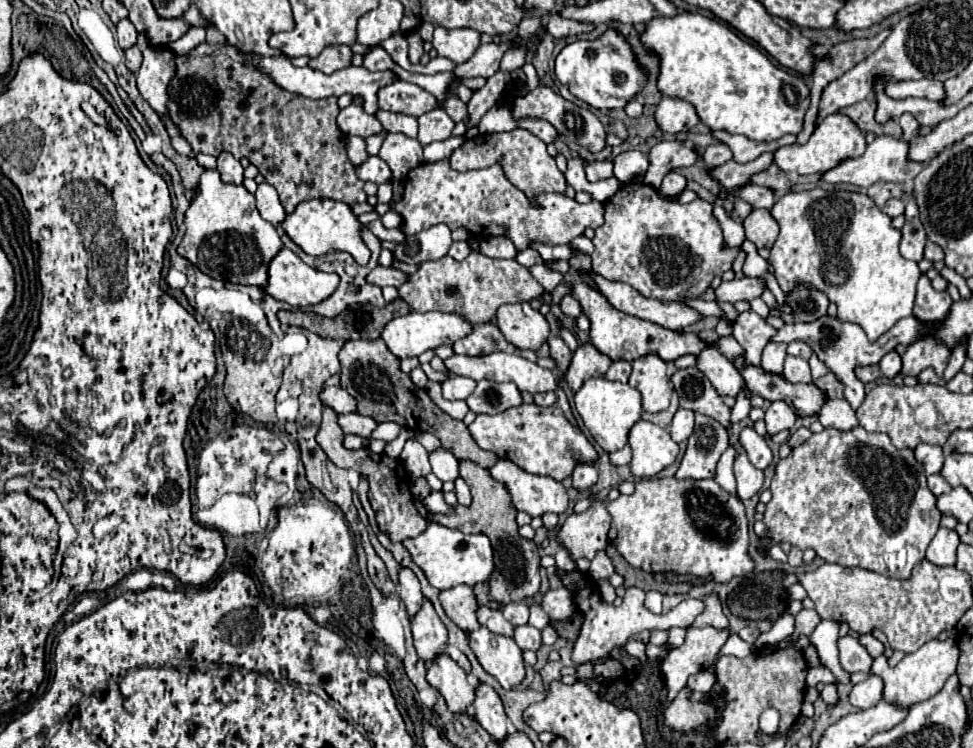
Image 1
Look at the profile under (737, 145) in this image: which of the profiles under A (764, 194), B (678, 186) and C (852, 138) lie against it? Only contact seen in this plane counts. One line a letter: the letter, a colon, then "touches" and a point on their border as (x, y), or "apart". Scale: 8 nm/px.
A: apart
B: apart
C: touches (783, 146)

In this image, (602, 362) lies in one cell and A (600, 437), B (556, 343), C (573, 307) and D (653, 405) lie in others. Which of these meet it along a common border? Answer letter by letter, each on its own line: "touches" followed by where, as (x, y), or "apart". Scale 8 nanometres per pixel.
A: touches (588, 378)
B: touches (569, 365)
C: apart
D: apart

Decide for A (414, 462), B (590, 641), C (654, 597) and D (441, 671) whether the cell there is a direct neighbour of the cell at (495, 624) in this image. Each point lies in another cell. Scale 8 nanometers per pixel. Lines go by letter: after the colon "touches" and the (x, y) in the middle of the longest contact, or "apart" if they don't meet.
A: apart
B: apart
C: apart
D: apart

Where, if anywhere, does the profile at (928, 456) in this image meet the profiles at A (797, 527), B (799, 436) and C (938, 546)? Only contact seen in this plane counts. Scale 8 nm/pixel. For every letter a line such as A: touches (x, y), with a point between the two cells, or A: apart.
A: touches (919, 462)
B: apart
C: apart

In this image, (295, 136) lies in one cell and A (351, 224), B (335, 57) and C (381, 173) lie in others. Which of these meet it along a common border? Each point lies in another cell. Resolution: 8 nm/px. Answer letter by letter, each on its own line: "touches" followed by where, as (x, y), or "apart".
A: touches (320, 198)
B: apart
C: touches (358, 176)

